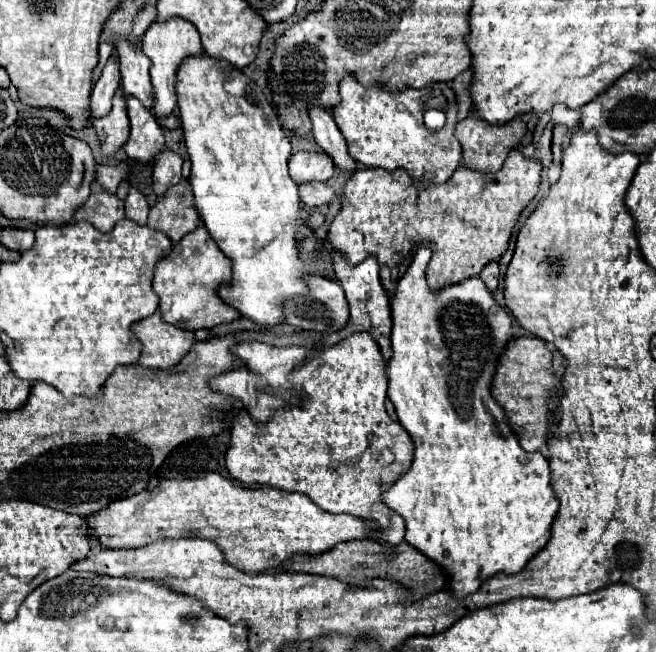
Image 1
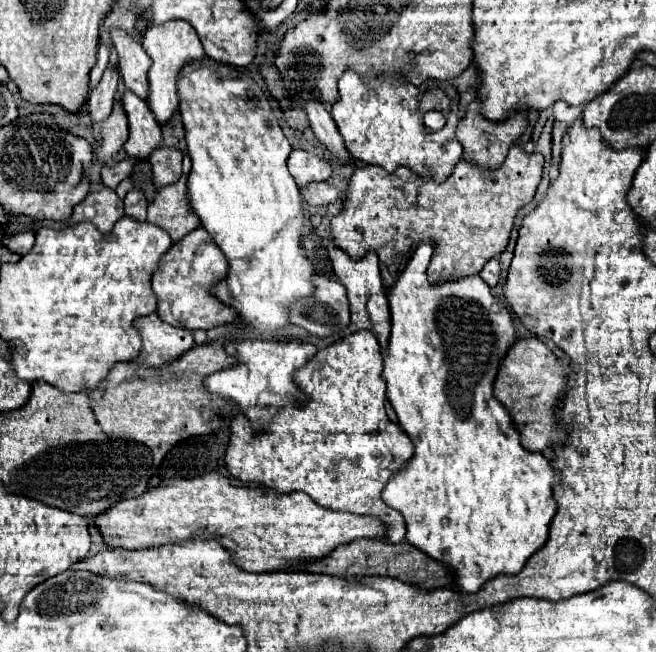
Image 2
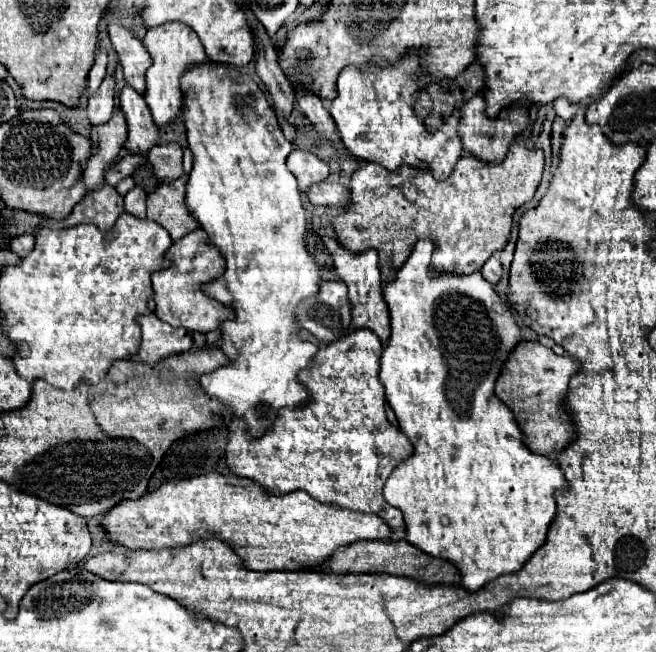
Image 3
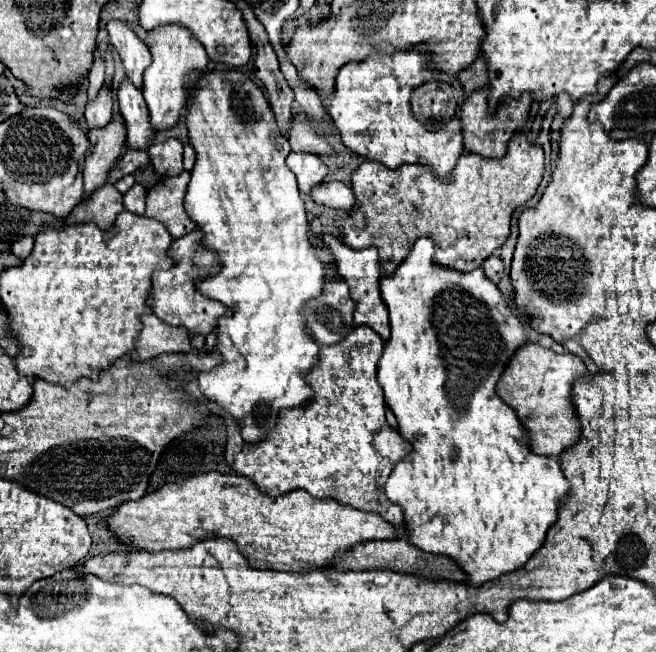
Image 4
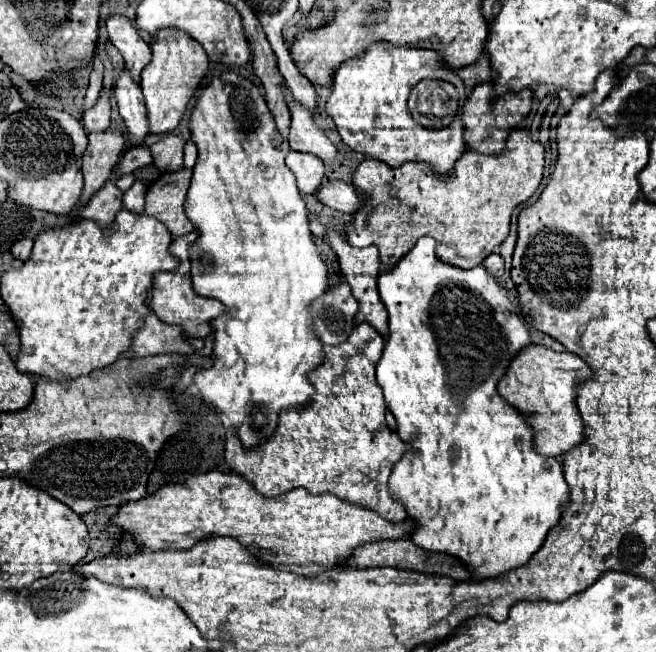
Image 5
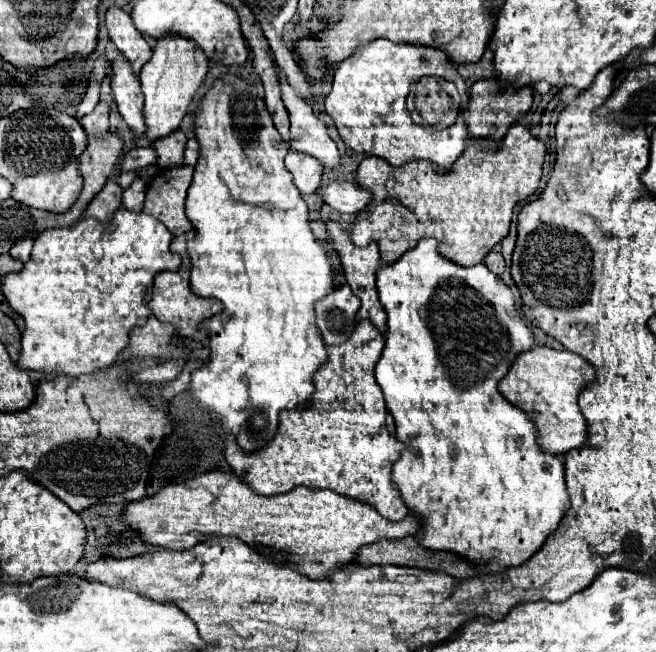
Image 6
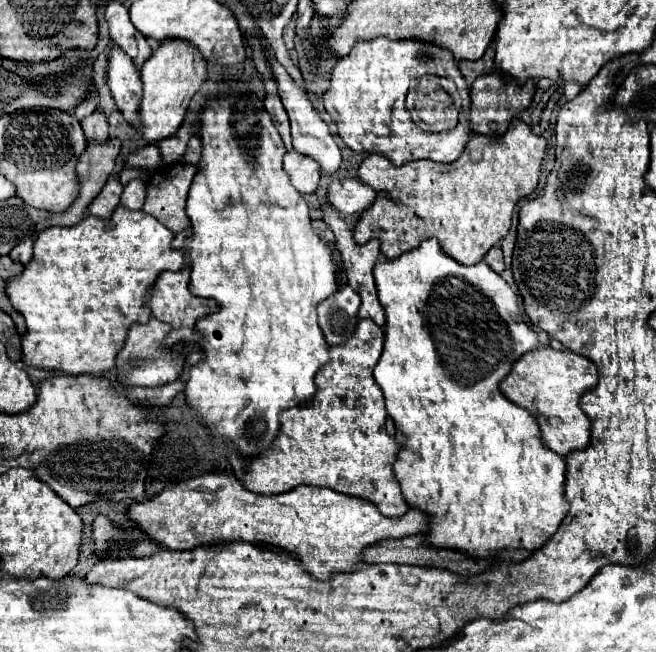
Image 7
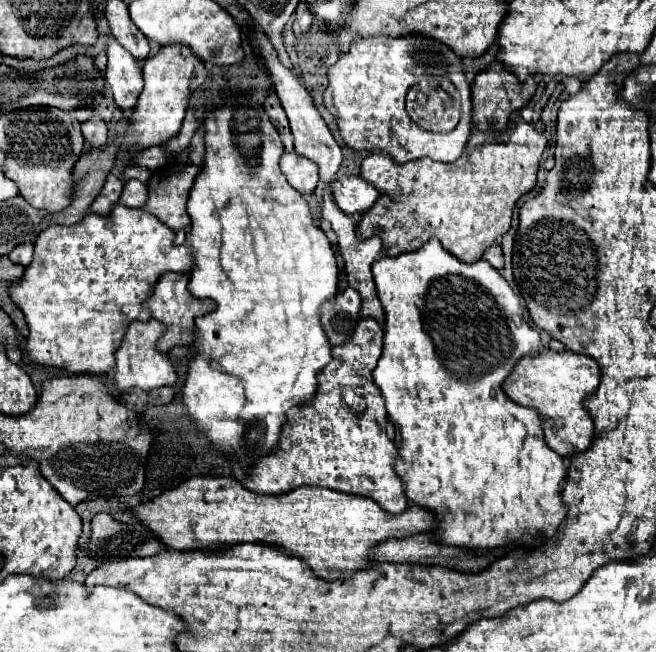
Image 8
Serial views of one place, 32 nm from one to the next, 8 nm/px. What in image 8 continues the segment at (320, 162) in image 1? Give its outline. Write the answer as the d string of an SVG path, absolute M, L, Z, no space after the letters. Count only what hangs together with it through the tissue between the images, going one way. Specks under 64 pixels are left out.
M282 154L280 170L300 194L310 194L318 186L318 166L300 154Z

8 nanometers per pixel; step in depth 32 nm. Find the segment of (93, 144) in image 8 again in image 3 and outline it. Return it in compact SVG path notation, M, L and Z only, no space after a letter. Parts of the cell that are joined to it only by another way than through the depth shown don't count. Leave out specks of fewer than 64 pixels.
M106 76L102 86L88 98L88 120L92 126L106 124L114 110L114 78Z

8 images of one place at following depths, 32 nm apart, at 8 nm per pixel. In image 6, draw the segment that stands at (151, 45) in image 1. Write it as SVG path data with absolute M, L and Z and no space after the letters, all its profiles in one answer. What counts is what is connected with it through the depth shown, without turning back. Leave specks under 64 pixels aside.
M164 36L164 40L156 42L152 58L142 66L140 70L140 82L142 82L142 92L144 92L144 122L146 122L146 132L144 136L150 140L164 138L172 134L204 82L208 72L208 60L200 48L196 48L194 42L182 36Z

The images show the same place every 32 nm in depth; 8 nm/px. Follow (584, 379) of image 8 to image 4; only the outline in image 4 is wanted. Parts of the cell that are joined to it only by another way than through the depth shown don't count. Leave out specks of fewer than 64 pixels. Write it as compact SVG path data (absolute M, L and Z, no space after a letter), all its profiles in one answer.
M524 344L512 356L502 378L498 380L496 394L516 410L522 424L530 432L530 446L536 454L560 456L580 440L580 420L574 414L572 384L574 380L588 376L584 362L570 354L556 354L540 344Z

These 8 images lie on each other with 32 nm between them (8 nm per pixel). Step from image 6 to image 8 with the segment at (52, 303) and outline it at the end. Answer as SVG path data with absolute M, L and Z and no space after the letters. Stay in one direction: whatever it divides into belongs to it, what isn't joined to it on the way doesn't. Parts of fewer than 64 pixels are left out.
M114 204L108 216L86 214L72 226L50 226L40 232L34 244L34 260L26 268L18 286L10 288L12 300L26 316L30 334L26 338L26 352L30 360L44 366L60 366L68 372L106 374L114 368L114 352L120 346L126 328L134 320L144 318L144 300L154 290L160 276L166 272L190 274L194 256L186 244L176 246L174 230L162 224L144 208L128 208Z

